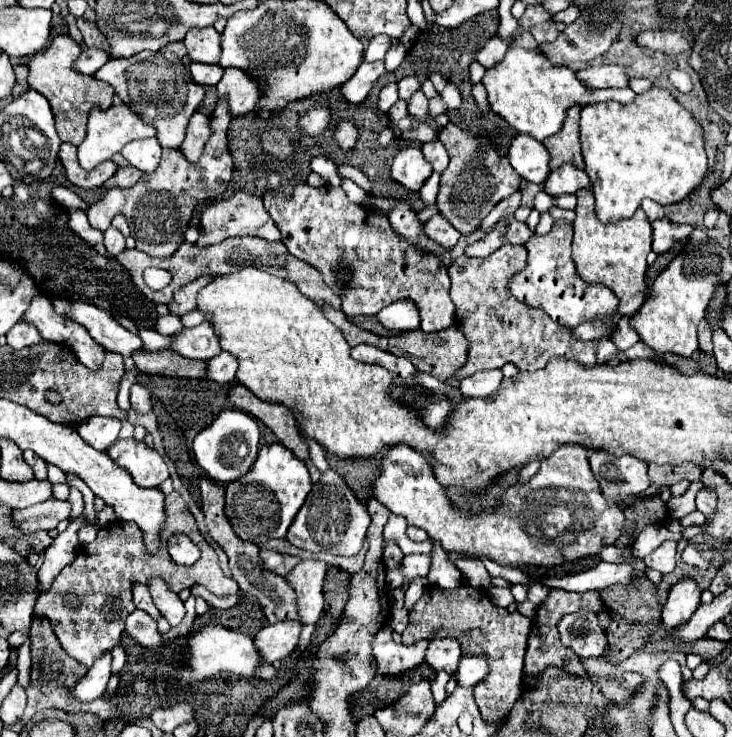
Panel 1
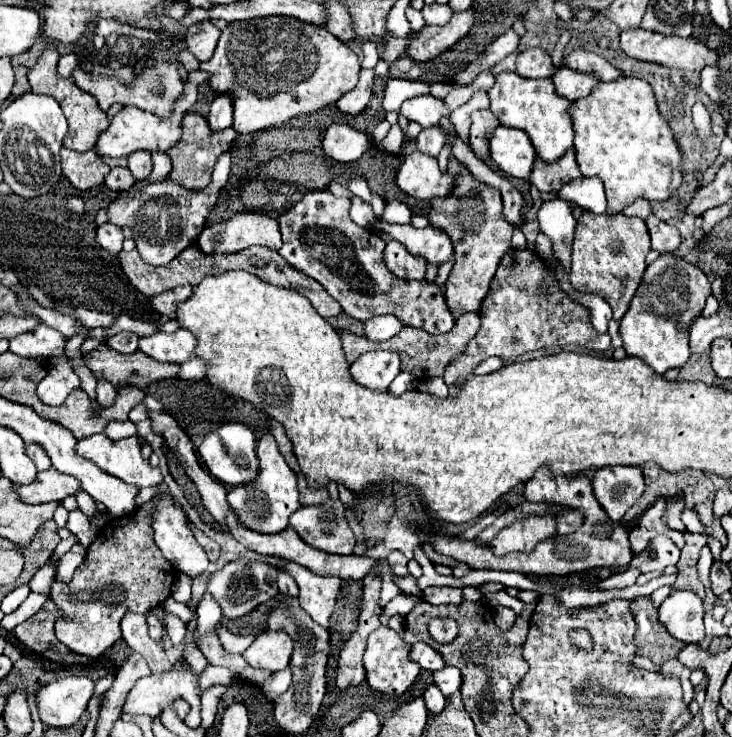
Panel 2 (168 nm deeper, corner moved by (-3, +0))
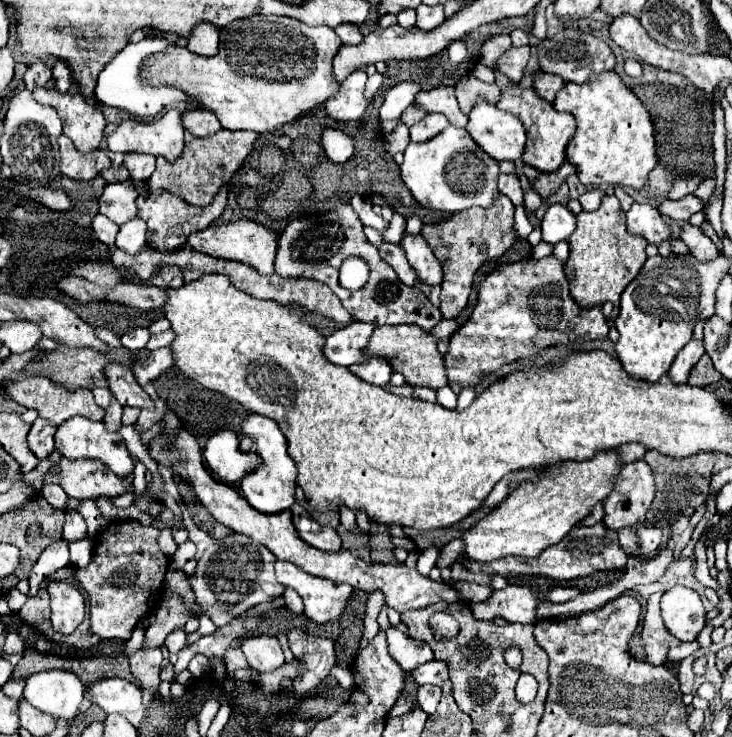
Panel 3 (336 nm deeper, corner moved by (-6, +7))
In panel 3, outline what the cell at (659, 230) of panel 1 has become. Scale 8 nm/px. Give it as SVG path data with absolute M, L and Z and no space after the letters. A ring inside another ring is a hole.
M633 204L627 212L627 232L647 238L647 242L659 246L663 240L673 236L673 230L667 226L663 216L651 204Z

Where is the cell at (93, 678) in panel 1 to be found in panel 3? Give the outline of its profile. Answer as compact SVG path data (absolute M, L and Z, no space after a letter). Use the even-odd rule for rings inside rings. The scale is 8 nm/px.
M45 670L31 674L23 698L41 712L71 720L83 700L83 682L67 670Z

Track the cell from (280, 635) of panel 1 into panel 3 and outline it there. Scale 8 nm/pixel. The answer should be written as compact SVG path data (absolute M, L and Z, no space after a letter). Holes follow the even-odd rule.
M267 634L247 638L241 644L241 650L249 662L249 668L253 668L257 672L277 670L285 664L285 656L283 656L279 640L273 636L267 636Z

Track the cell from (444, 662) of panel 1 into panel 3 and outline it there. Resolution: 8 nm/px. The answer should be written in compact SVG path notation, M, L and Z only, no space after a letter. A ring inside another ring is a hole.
M393 626L387 630L387 646L389 646L391 658L405 672L411 672L413 668L433 660L433 652L431 652L431 646L427 642L411 640Z

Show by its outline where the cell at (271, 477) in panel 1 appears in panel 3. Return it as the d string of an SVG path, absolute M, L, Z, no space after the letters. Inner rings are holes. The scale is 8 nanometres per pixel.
M247 414L247 418L241 422L241 436L253 438L253 442L257 442L257 452L263 458L263 464L257 466L253 472L249 472L243 480L241 480L241 490L243 496L247 498L247 502L259 510L259 512L281 512L287 510L295 504L295 476L297 476L297 466L293 462L293 458L287 454L287 440L283 436L283 432L279 432L279 426L275 422L271 422L271 418L261 416L261 414Z

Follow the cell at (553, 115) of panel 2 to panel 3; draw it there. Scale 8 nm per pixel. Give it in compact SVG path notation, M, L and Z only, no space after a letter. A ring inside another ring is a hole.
M511 84L509 88L501 92L501 100L497 108L517 116L527 130L527 142L521 156L523 164L539 168L539 172L555 172L565 162L565 146L567 146L567 140L571 140L575 132L575 118L571 114L557 112L551 102L539 100L533 88L521 90L517 84Z

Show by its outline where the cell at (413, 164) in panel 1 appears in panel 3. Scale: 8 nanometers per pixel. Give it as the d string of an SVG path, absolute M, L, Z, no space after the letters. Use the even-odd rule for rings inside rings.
M447 126L441 134L427 142L409 142L401 164L401 176L413 198L423 206L447 214L457 214L467 208L489 208L499 196L497 176L499 162L483 152L465 128Z

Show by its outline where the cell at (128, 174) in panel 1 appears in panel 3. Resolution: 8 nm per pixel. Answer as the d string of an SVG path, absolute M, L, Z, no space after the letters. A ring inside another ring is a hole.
M119 166L119 168L107 168L107 170L101 172L101 176L103 176L109 184L129 180L129 172L127 172L127 168L121 168L121 166Z

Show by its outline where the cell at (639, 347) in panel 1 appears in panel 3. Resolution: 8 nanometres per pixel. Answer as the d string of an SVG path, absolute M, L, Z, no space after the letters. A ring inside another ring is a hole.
M691 340L675 358L671 370L669 370L669 378L675 382L675 384L685 384L687 378L689 378L689 372L691 368L699 362L699 358L705 354L705 348L703 348L703 342L697 342L697 340Z

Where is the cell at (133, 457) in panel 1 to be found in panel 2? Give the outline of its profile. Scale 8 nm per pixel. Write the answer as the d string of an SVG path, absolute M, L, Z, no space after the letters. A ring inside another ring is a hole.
M98 433L98 435L90 435L82 441L78 441L76 445L76 451L86 457L86 459L92 459L102 471L130 483L130 485L136 485L136 487L152 487L152 485L160 485L164 481L162 473L160 473L160 467L152 467L148 459L142 457L142 445L138 441L136 435L132 437L126 437L126 439L120 439L120 441L112 441L108 439L106 435Z

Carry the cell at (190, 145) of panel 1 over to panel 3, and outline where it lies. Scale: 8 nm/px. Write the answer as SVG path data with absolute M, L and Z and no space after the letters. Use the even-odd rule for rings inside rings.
M219 130L215 136L207 136L199 140L197 136L191 136L185 132L185 150L175 164L167 164L167 160L157 160L157 168L153 176L149 178L149 190L151 198L159 196L159 192L169 192L181 200L185 200L191 206L209 206L219 192L221 186L229 184L231 176L243 166L245 158L253 150L253 144L257 140L257 132L251 130Z

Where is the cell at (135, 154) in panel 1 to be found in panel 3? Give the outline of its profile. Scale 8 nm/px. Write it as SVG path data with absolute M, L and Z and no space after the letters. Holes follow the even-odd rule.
M125 154L123 166L131 172L131 180L147 182L155 170L155 158L143 154Z

